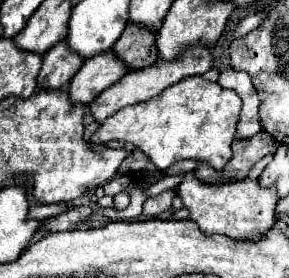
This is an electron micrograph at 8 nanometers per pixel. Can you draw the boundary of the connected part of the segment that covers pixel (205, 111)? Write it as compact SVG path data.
M184 77L154 99L116 111L92 135L92 143L130 141L162 171L184 159L204 161L220 171L232 157L230 145L236 135L240 109L242 99L234 91L218 87L218 83L210 83L204 77Z

